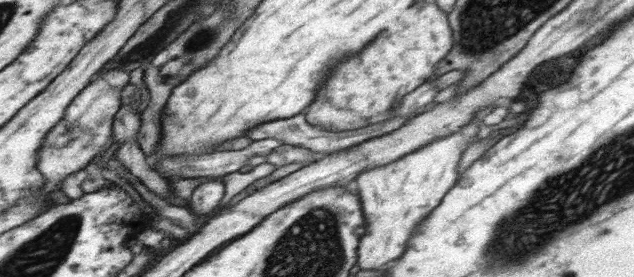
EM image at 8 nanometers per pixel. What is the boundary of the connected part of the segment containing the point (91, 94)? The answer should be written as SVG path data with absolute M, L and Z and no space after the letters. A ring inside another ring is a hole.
M121 69L105 70L78 93L73 100L75 105L67 109L59 124L51 130L42 151L39 152L39 169L49 183L45 191L57 189L65 176L83 169L97 153L105 151L112 135L115 112L120 107L121 88L127 84L127 77L129 72L127 75L127 71ZM77 130L81 133L78 138Z

